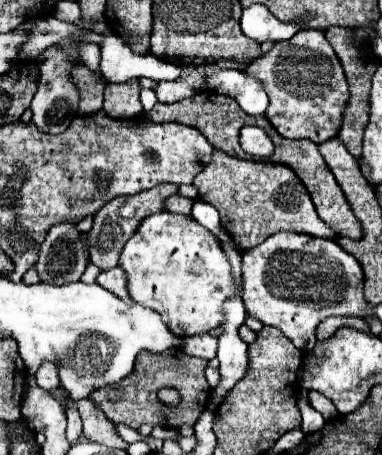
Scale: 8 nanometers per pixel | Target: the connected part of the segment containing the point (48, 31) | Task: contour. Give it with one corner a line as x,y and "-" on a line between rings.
46,18
46,20
38,20
32,28
32,32
28,32
28,42
24,42
18,50
20,58
38,58
46,48
50,48
52,44
58,44
60,40
76,40
76,42
94,42
98,46
102,46
104,36
96,34
92,30
82,30
76,24
68,24
68,22
60,22
56,18

